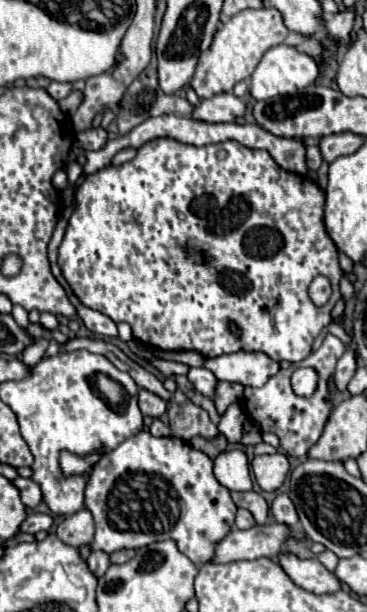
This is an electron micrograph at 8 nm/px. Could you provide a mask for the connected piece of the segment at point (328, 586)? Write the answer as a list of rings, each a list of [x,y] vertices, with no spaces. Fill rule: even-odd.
[[[282,552],[278,558],[280,558],[280,566],[286,570],[286,574],[308,592],[334,594],[342,588],[342,582],[316,558],[300,560],[298,556],[288,554],[288,552]]]

